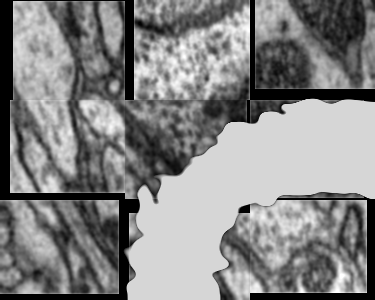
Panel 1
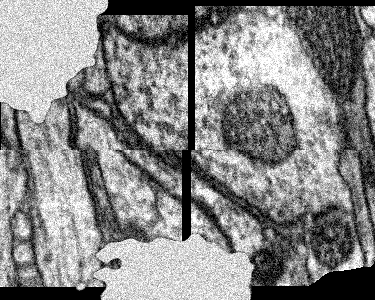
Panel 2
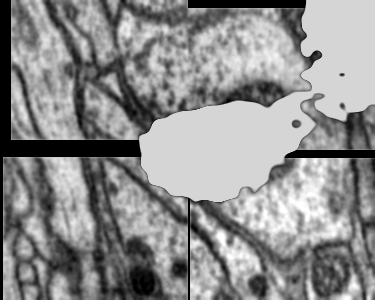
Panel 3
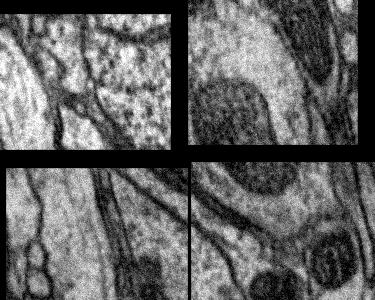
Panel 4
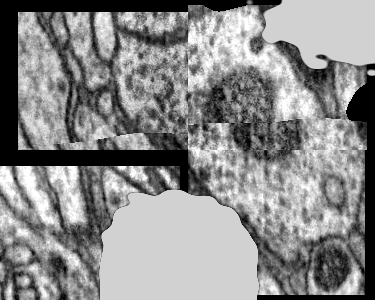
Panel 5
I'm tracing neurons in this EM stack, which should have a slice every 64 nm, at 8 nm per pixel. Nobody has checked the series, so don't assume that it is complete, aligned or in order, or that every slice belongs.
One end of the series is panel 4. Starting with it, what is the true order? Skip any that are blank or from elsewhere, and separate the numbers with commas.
4, 2, 3, 5, 1

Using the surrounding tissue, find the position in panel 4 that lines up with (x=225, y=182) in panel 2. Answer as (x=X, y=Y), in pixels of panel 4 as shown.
(x=225, y=209)

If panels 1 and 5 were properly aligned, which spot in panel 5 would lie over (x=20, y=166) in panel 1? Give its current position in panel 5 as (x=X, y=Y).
(x=16, y=189)

